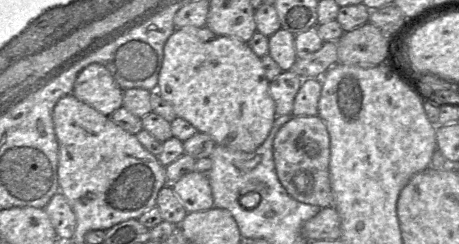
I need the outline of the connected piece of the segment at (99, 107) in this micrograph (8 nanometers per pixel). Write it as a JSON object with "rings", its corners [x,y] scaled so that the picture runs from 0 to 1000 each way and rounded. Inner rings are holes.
{"rings":[[[211,258],[192,266],[172,299],[157,385],[229,475],[268,434],[270,373],[242,299]]]}

